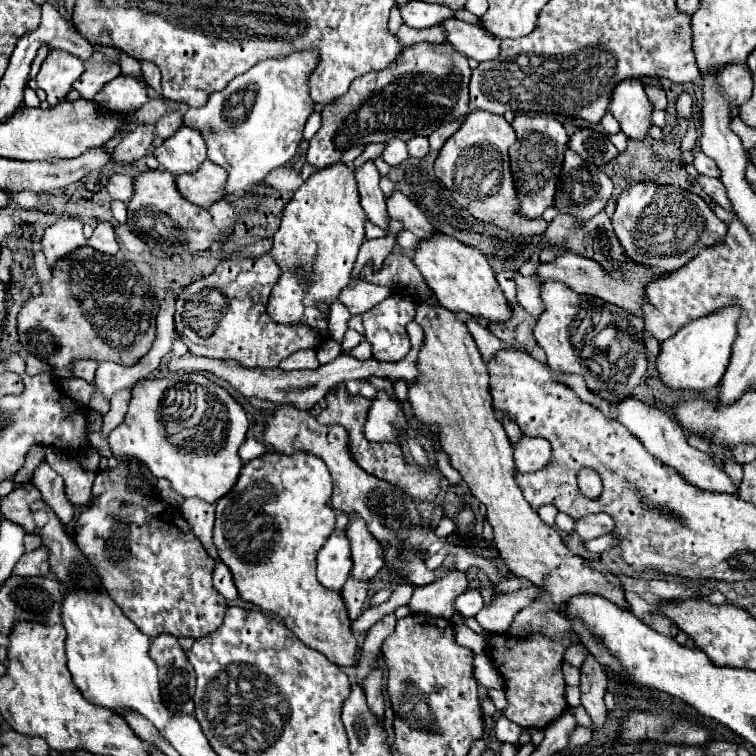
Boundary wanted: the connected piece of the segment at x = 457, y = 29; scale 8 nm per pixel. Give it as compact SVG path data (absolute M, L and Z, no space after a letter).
M448 17L442 21L442 27L446 31L446 39L450 41L450 45L466 57L472 57L476 61L488 61L494 59L500 51L500 39L492 37L480 25Z

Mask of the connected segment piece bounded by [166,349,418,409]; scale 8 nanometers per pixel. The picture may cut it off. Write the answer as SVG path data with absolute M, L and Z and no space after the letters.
M412 349L404 359L394 361L394 363L380 363L376 359L368 359L368 361L358 361L350 355L340 355L338 359L334 359L332 363L320 365L318 369L308 369L308 371L282 371L282 369L246 369L242 365L238 365L232 359L206 359L206 357L194 357L194 355L184 355L184 357L172 357L166 365L168 371L210 371L216 377L226 379L228 383L232 383L244 397L256 397L262 401L270 401L274 405L278 403L292 403L298 409L312 409L326 393L332 385L336 383L346 383L346 381L354 381L354 379L362 379L362 377L370 377L370 375L378 375L378 377L388 377L388 379L404 379L406 383L414 381L418 377L418 369L416 369L416 349Z

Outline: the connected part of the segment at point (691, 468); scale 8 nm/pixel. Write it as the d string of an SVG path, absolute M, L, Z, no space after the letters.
M630 395L628 399L622 399L620 403L614 403L614 409L620 415L620 423L626 425L644 443L644 447L654 457L658 457L662 463L674 467L690 483L694 483L694 485L698 485L700 489L706 489L706 491L722 491L722 493L736 493L738 491L738 487L730 481L730 477L724 471L720 471L706 453L688 445L684 429L674 419L670 419L664 411L660 411L658 407L648 405L646 401L640 401L634 395Z

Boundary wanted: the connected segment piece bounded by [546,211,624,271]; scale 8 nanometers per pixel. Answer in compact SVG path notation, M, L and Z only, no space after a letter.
M600 211L598 215L588 219L588 223L584 223L584 227L576 227L576 219L572 219L570 215L556 215L554 221L546 229L546 237L554 245L566 247L572 253L598 261L606 271L614 271L618 267L618 263L624 261L624 255L622 255L624 249L622 249L620 241L616 239L616 233L612 229L612 223L610 223L610 217L606 211Z

